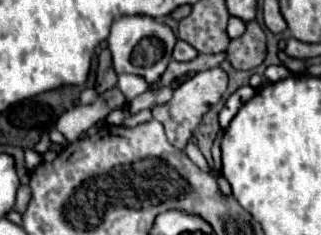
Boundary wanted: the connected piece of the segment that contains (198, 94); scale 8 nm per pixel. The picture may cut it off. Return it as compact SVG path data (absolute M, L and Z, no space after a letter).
M220 67L208 69L208 71L200 71L194 77L190 77L188 81L184 81L174 91L174 95L172 95L172 99L168 103L154 107L152 109L152 115L154 115L154 119L158 119L164 125L168 141L176 149L184 149L190 143L190 139L194 137L194 131L200 125L204 113L208 111L208 105L212 107L214 103L218 103L224 91L226 91L226 73Z

